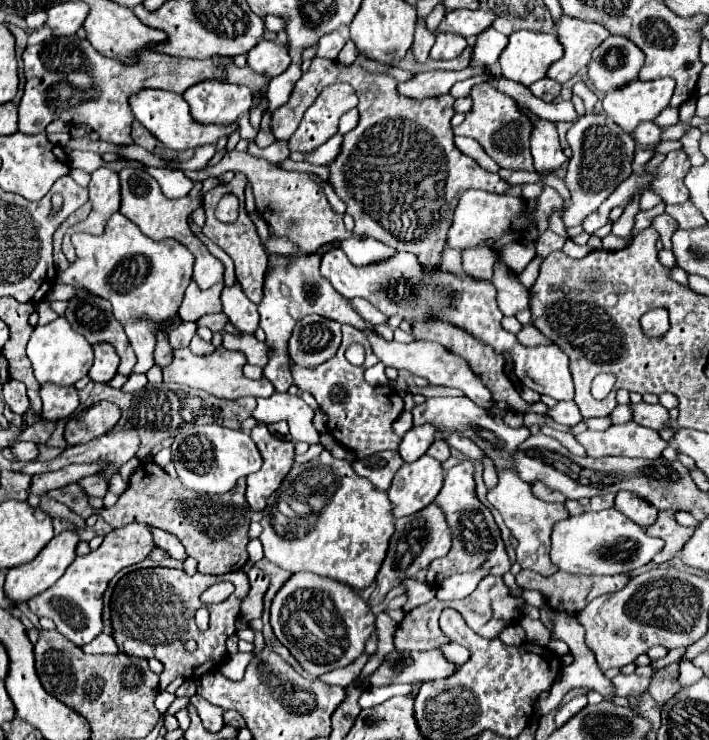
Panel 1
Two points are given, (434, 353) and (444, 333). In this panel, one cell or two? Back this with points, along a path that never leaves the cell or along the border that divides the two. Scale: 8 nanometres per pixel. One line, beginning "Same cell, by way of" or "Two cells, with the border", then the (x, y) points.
Two cells, with the border (415, 341), (439, 342), (450, 352), (465, 358), (472, 372), (482, 379), (486, 388), (492, 391), (493, 403)

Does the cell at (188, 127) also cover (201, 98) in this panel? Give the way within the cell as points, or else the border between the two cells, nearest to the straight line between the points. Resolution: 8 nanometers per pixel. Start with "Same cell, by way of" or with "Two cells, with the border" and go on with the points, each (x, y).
Two cells, with the border (182, 95), (189, 104), (194, 120), (197, 120), (199, 123), (229, 124), (238, 121)

